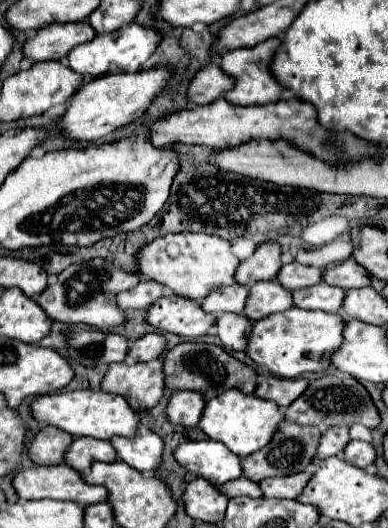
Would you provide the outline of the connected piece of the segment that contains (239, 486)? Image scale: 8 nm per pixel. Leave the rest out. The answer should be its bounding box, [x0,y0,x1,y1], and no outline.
[217,476,261,498]

